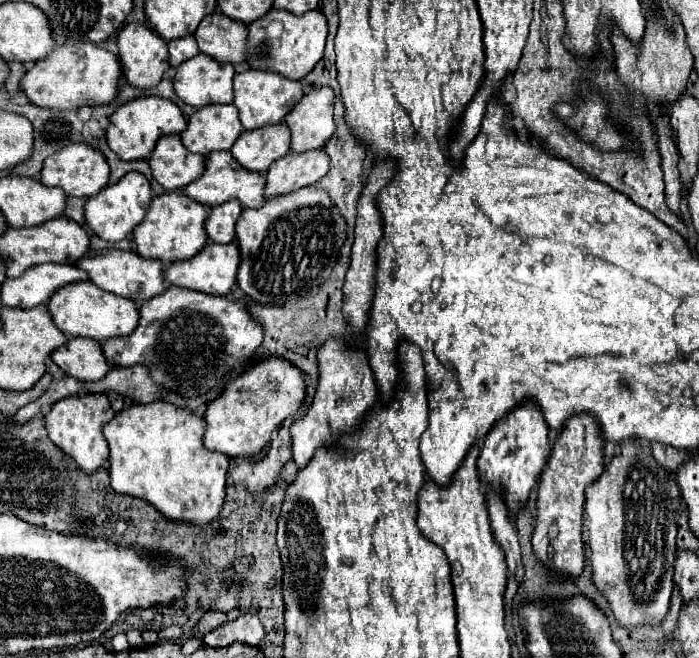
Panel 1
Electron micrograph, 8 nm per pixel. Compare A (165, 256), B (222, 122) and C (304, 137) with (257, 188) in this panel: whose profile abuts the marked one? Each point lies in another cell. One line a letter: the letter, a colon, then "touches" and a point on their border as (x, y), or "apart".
A: touches (194, 199)
B: touches (217, 150)
C: apart

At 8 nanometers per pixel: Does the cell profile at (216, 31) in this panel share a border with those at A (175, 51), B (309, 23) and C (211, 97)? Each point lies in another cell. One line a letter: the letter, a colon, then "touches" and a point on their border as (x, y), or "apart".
A: touches (196, 43)
B: touches (246, 42)
C: touches (216, 59)

